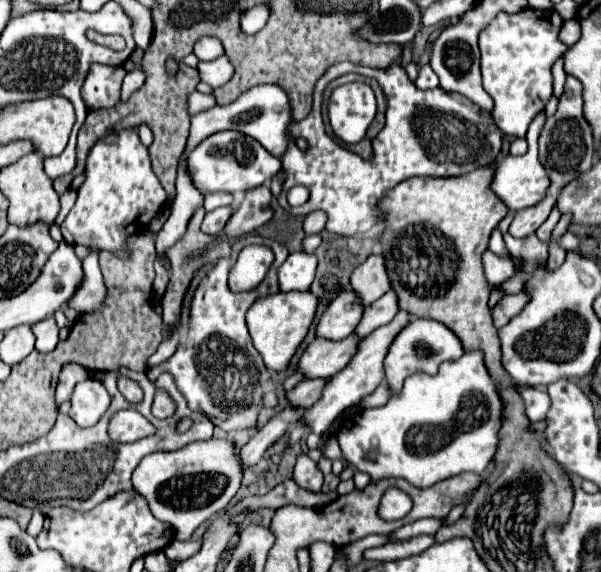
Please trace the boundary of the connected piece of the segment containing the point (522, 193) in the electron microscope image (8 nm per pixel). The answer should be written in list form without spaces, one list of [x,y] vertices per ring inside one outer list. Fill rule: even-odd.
[[[542,110],[540,114],[536,114],[536,118],[530,122],[530,128],[528,128],[528,152],[524,156],[506,156],[506,158],[500,158],[496,164],[494,164],[494,178],[492,178],[492,184],[490,184],[490,190],[510,208],[510,210],[522,210],[522,208],[528,208],[532,204],[538,204],[538,200],[542,200],[542,196],[546,194],[546,188],[550,186],[550,180],[546,176],[546,170],[542,168],[542,164],[538,162],[538,132],[542,130],[542,124],[546,120],[546,112]]]

